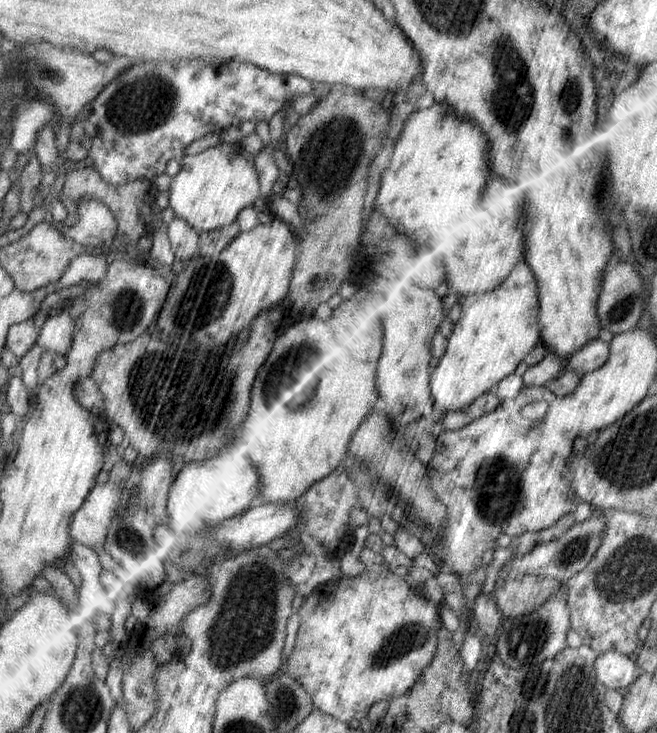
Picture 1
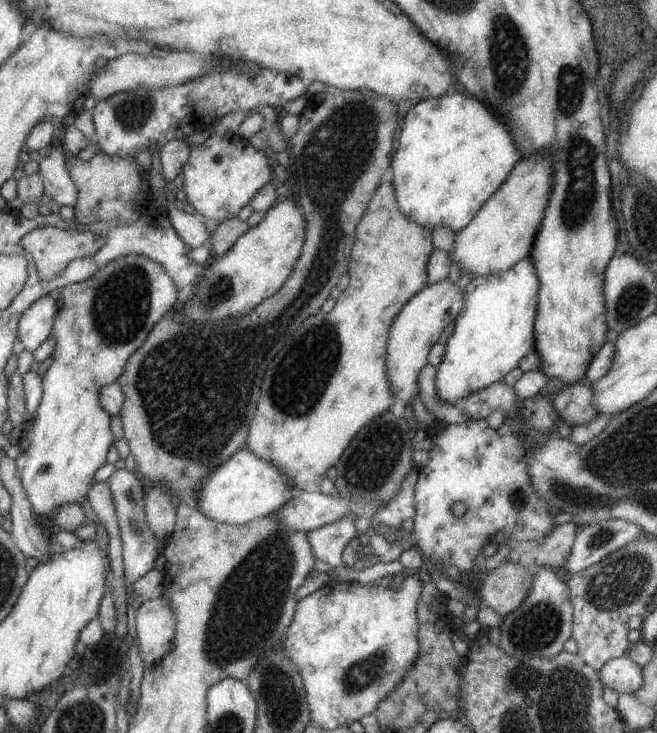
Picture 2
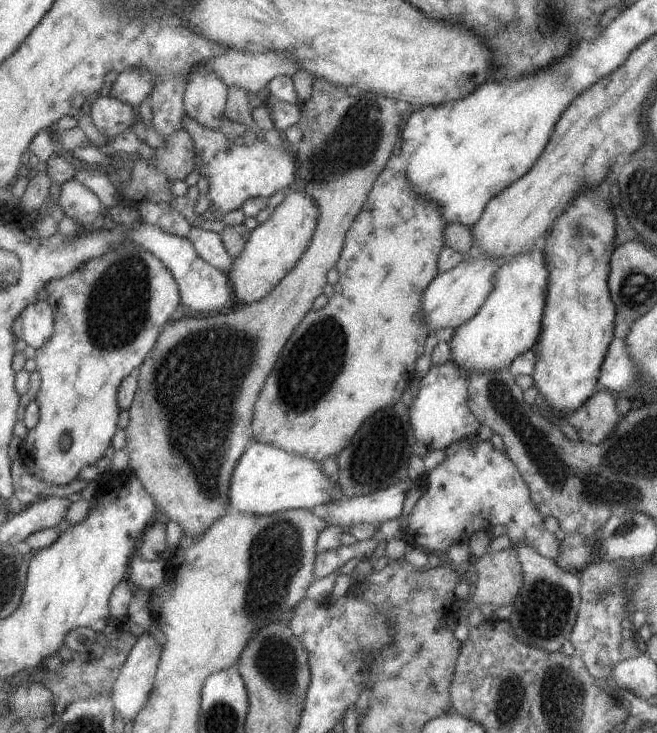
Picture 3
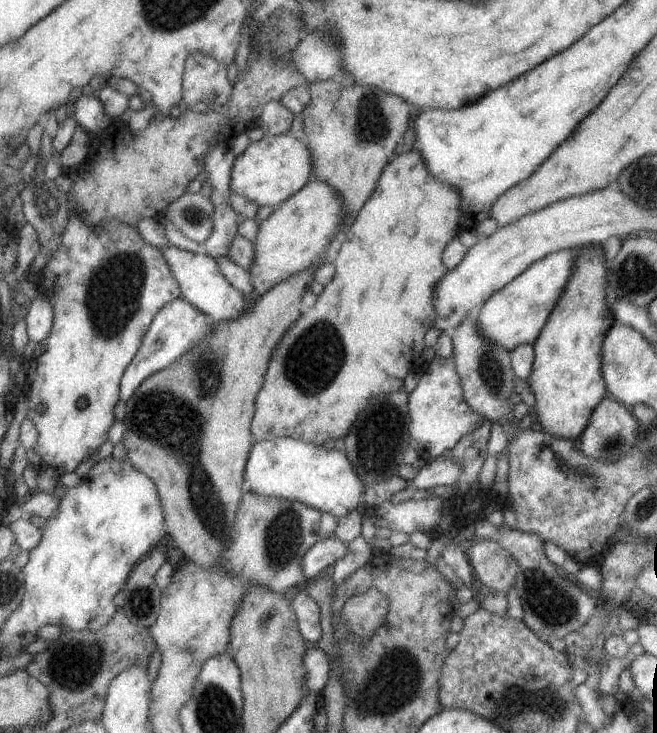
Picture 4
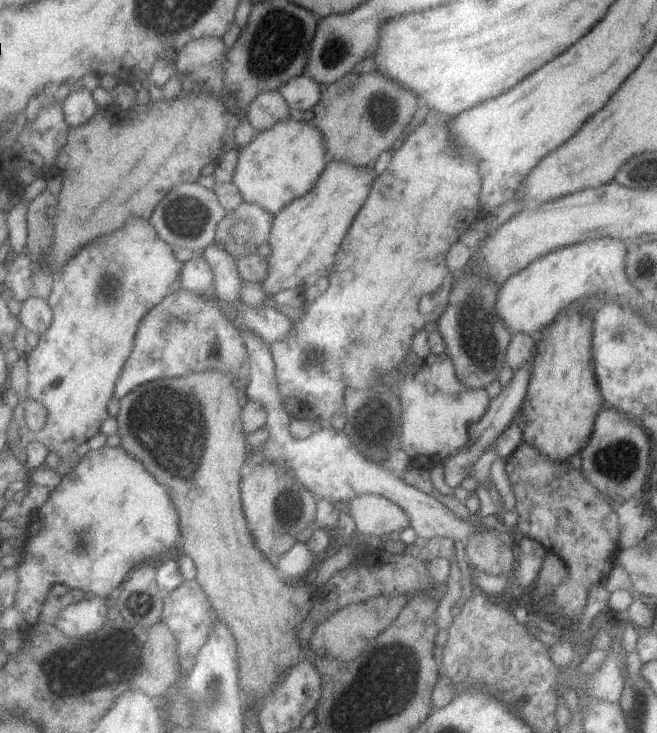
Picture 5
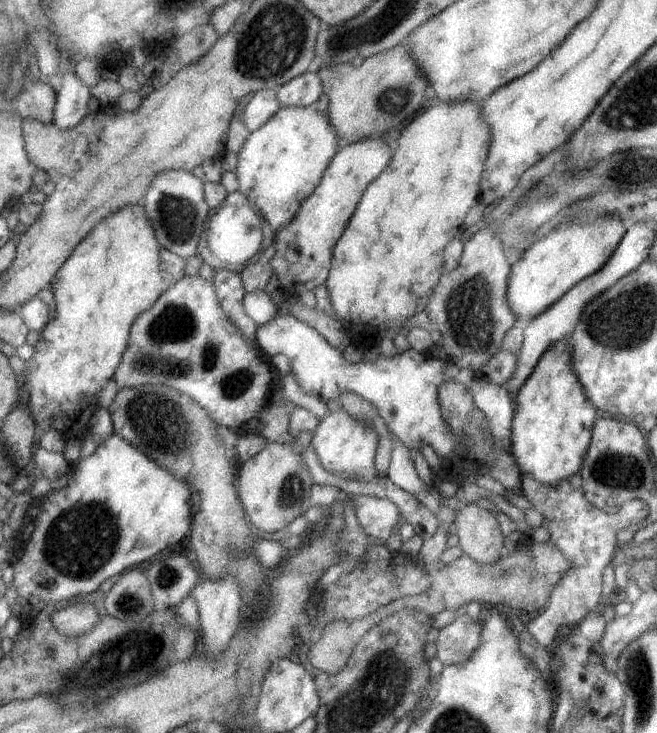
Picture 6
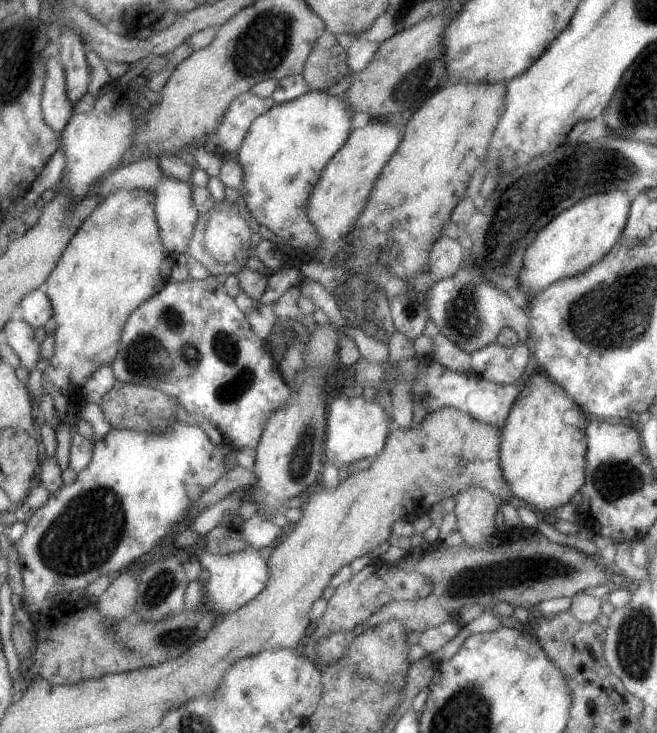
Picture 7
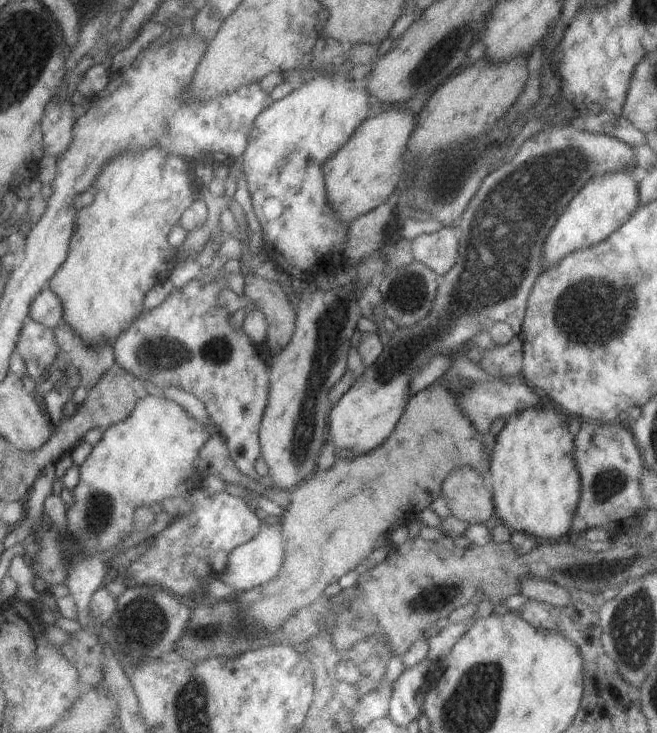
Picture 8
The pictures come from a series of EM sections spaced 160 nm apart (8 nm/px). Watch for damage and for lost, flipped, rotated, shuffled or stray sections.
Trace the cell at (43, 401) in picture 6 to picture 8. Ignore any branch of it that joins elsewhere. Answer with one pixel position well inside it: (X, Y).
(119, 249)

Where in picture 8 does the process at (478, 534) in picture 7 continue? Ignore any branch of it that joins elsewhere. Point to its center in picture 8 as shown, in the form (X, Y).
(467, 494)

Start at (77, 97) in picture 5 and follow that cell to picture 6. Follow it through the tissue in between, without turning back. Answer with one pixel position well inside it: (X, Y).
(71, 103)

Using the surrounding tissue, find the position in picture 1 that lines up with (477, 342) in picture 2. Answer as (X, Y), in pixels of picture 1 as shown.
(481, 339)

